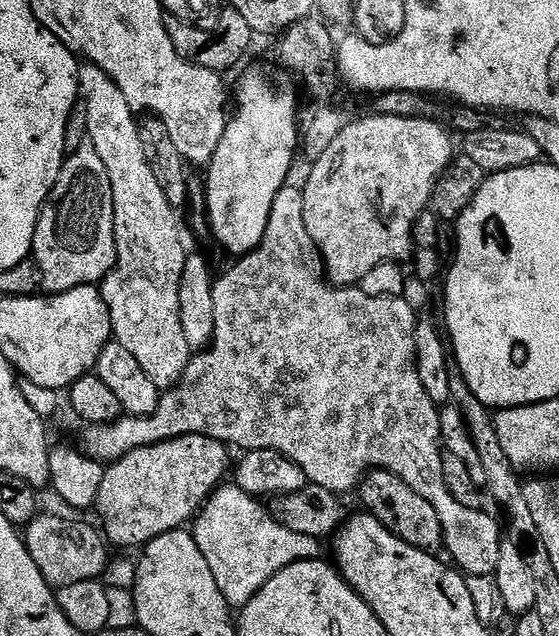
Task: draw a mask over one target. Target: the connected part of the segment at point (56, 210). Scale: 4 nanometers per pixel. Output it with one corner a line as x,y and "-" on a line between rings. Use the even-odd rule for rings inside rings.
92,144
81,146
77,151
70,153
61,168
61,175
37,217
37,231
33,237
32,257
37,258
37,266
41,269
41,278
47,282
51,278
52,270
59,272
63,281
62,287
70,290
75,286
97,284
105,279
113,270
117,262
117,238
115,222
115,200
112,194
111,176
108,174
107,164
96,147

